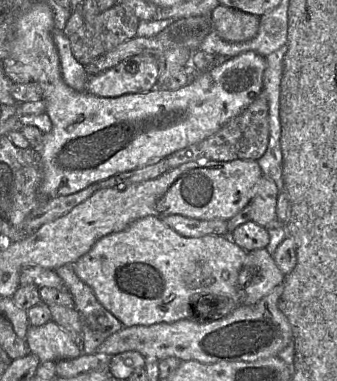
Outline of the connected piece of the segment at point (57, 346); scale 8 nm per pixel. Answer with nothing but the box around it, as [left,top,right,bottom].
[25,320,82,363]

